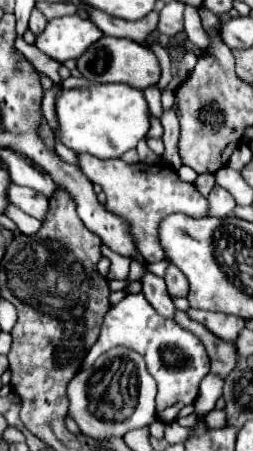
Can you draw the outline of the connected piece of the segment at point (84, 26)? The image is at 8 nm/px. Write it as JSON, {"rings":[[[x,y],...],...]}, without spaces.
{"rings":[[[63,16],[49,20],[47,28],[37,38],[37,48],[57,62],[79,58],[91,44],[95,44],[103,32],[95,28],[91,20],[79,16]]]}

